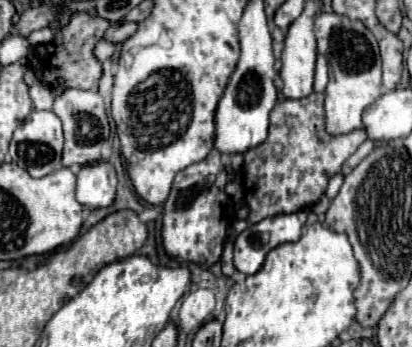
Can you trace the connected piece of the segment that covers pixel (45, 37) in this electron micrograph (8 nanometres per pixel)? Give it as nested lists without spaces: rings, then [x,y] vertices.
[[[49,27],[37,29],[37,31],[33,31],[33,33],[27,37],[27,41],[31,43],[31,47],[35,47],[35,45],[39,45],[39,43],[49,43],[51,39],[53,39],[53,29],[49,29]]]

